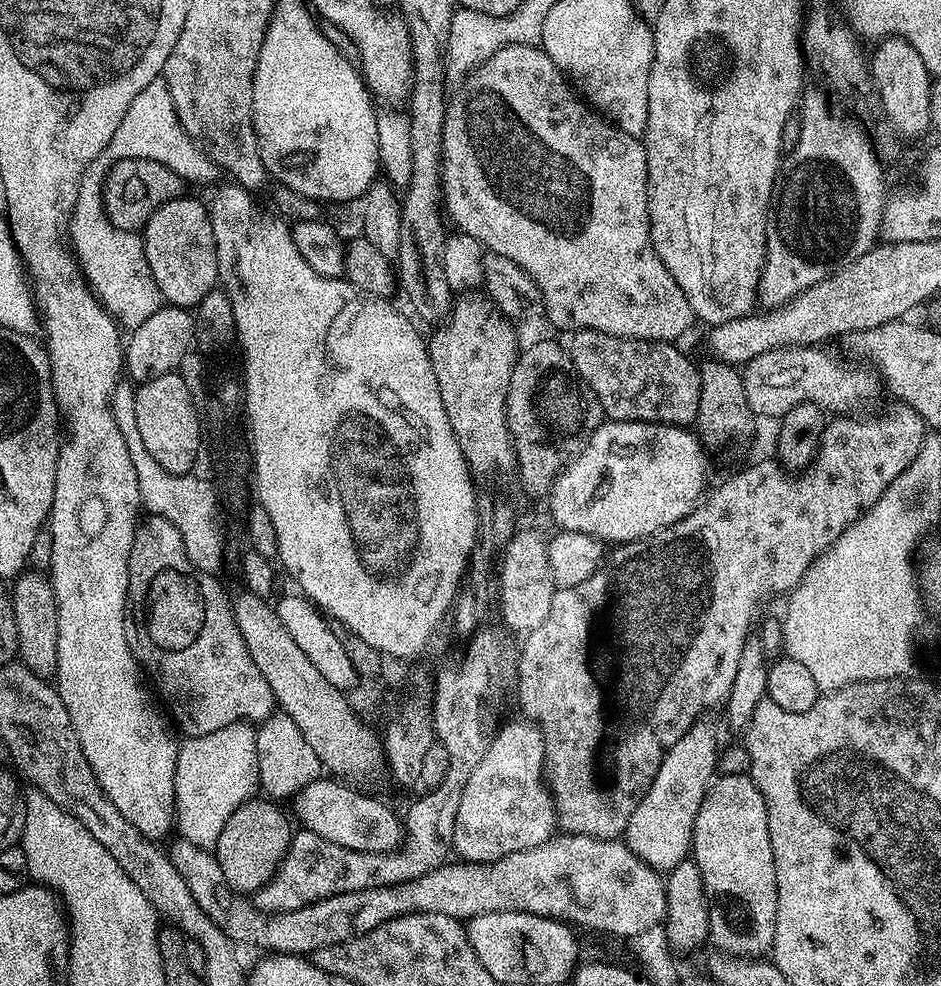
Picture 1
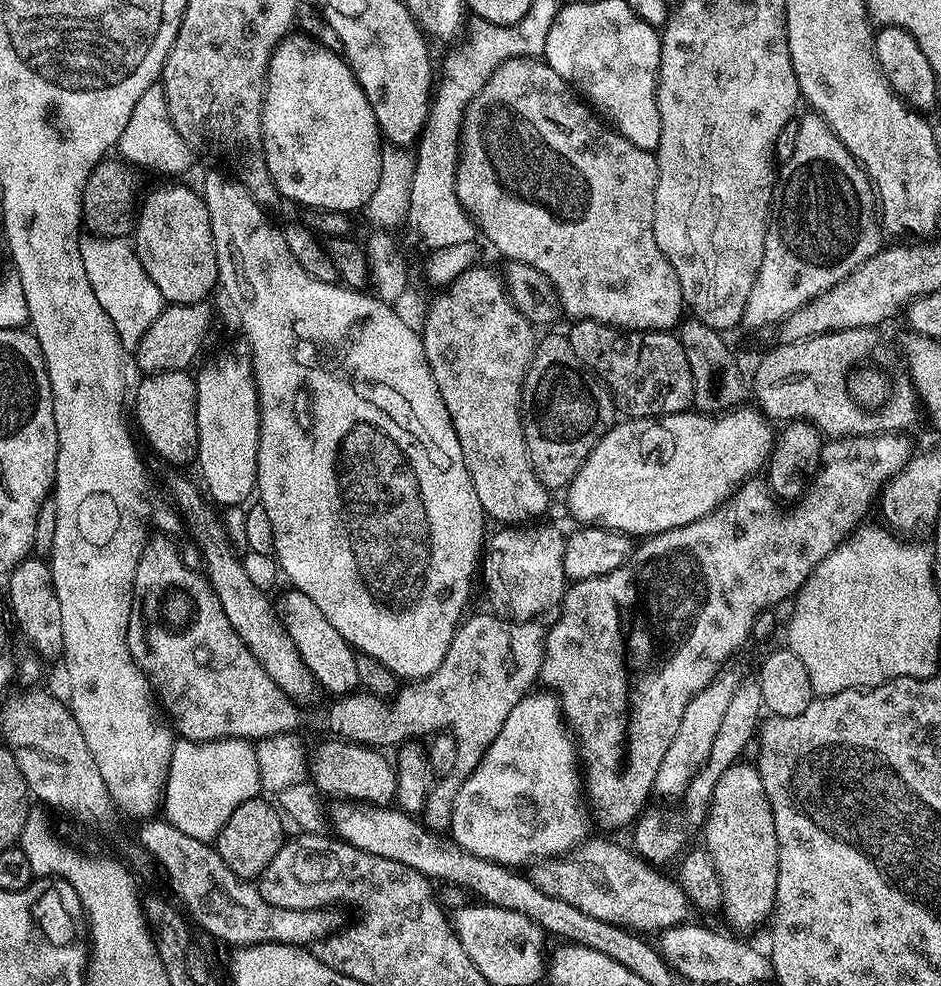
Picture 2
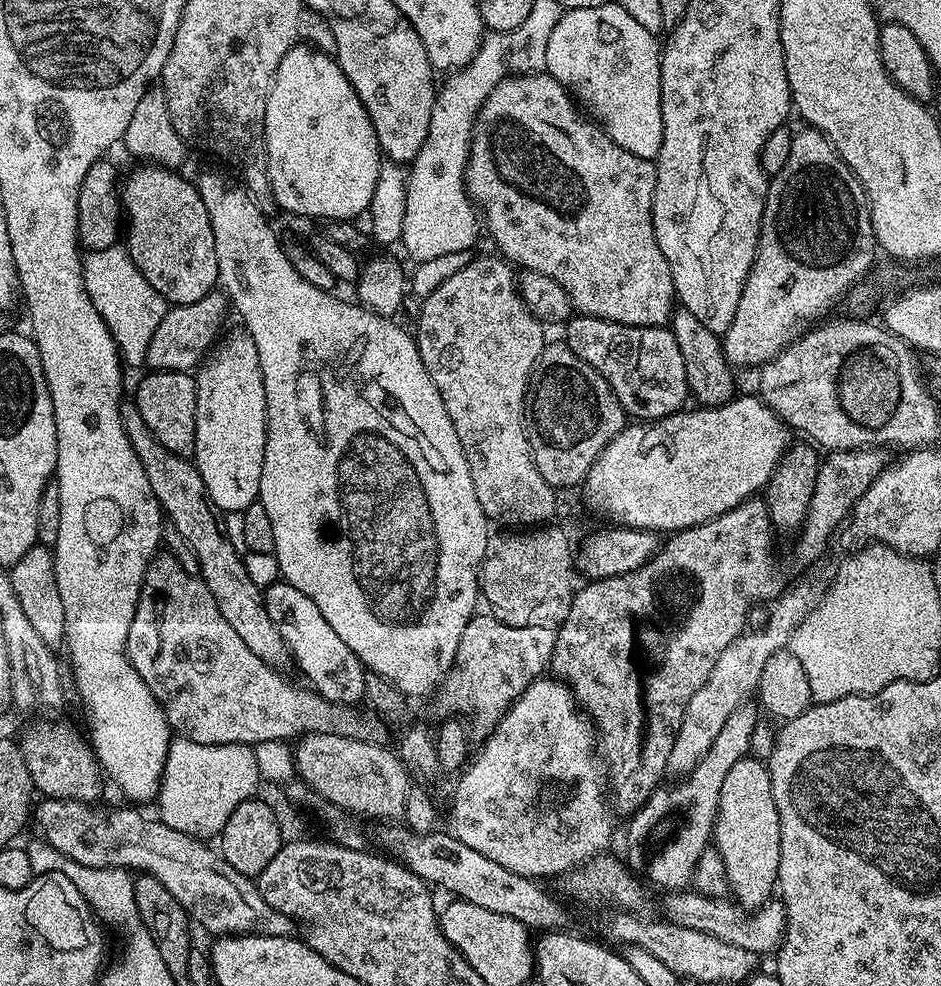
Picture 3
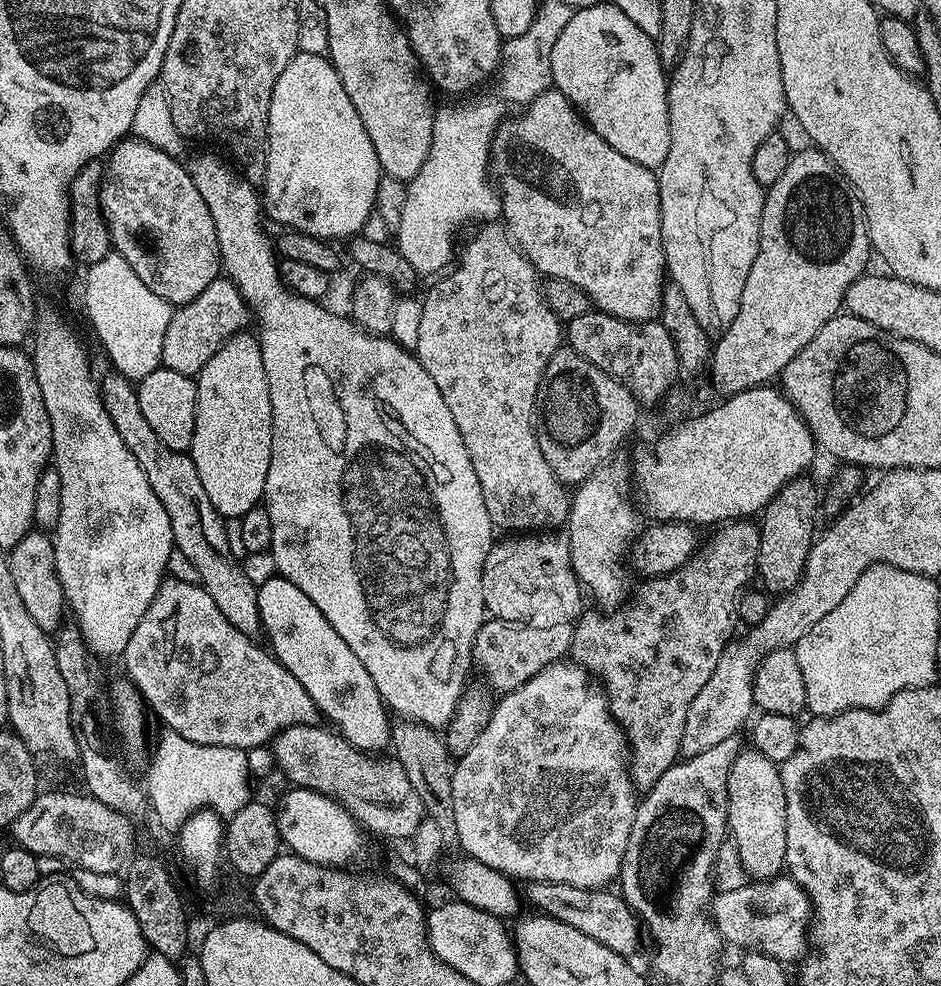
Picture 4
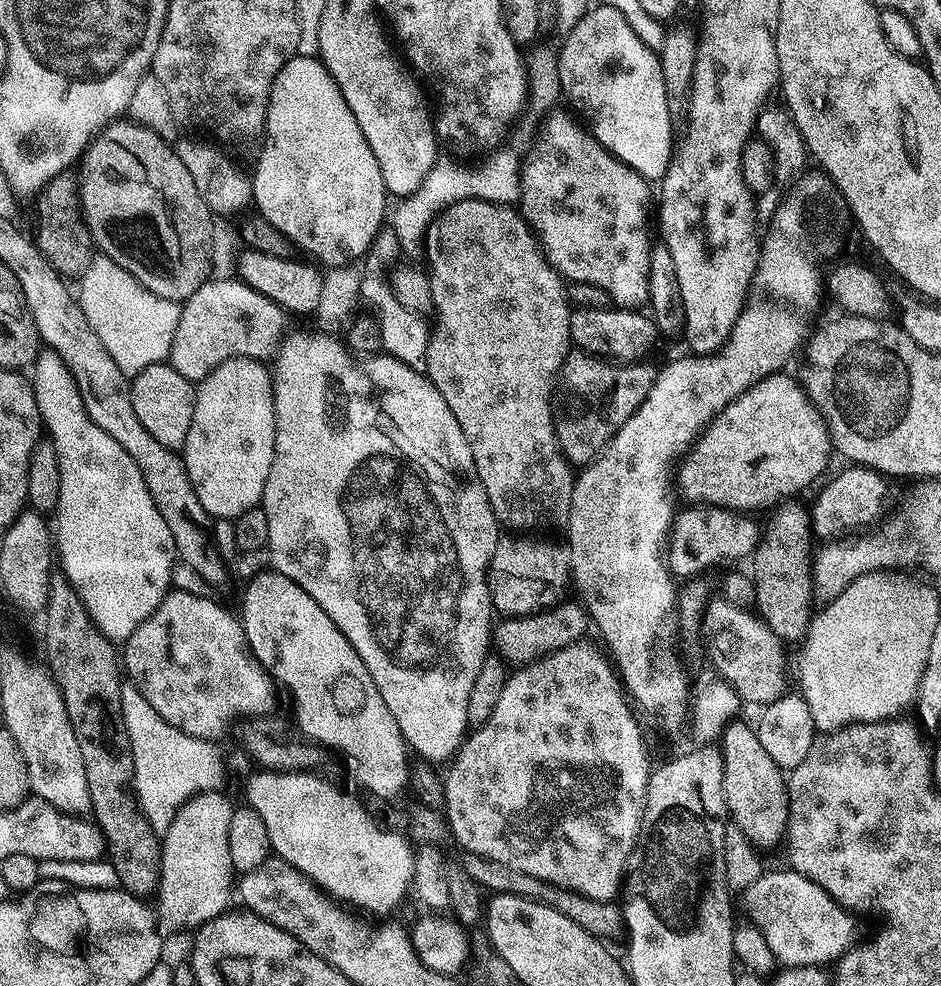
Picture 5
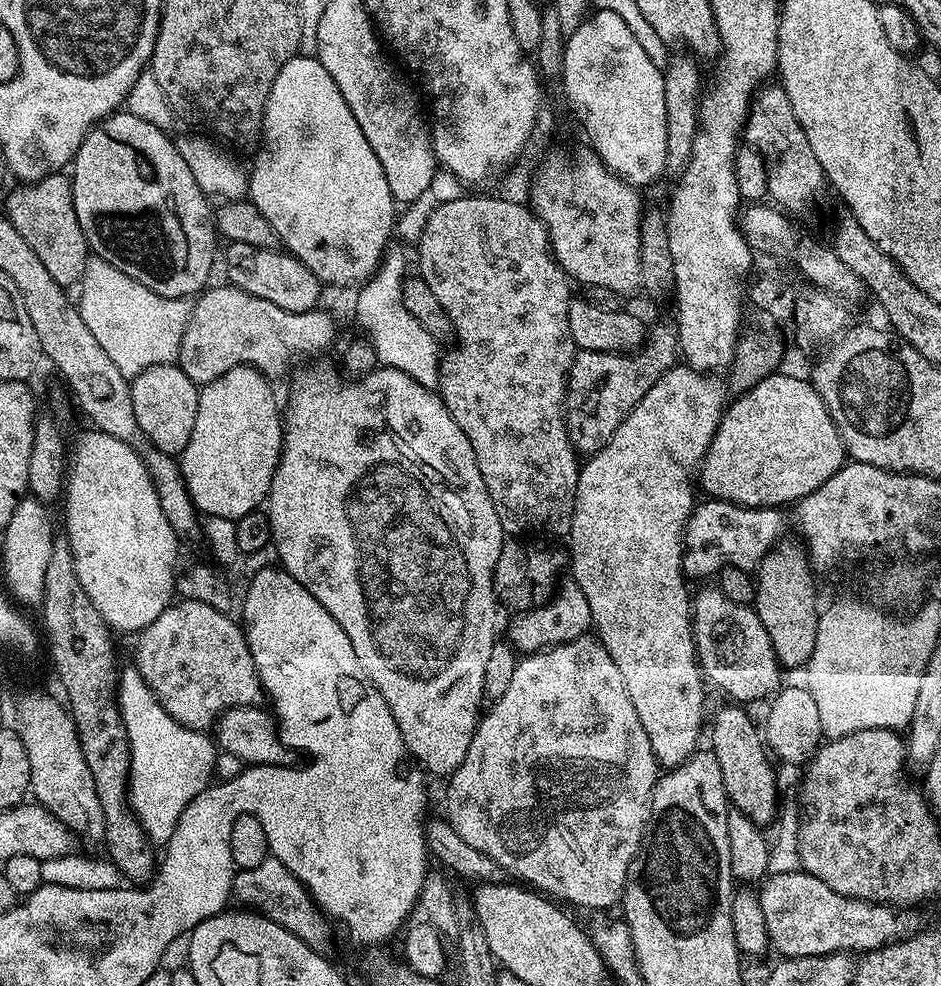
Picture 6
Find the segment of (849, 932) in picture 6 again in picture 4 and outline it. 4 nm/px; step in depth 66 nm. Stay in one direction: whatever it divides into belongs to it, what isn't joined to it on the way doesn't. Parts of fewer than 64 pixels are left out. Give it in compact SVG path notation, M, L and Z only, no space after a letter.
M787 874L763 882L749 882L738 890L717 891L710 909L721 941L729 940L740 950L764 952L785 962L799 961L809 951L812 914L808 895Z

